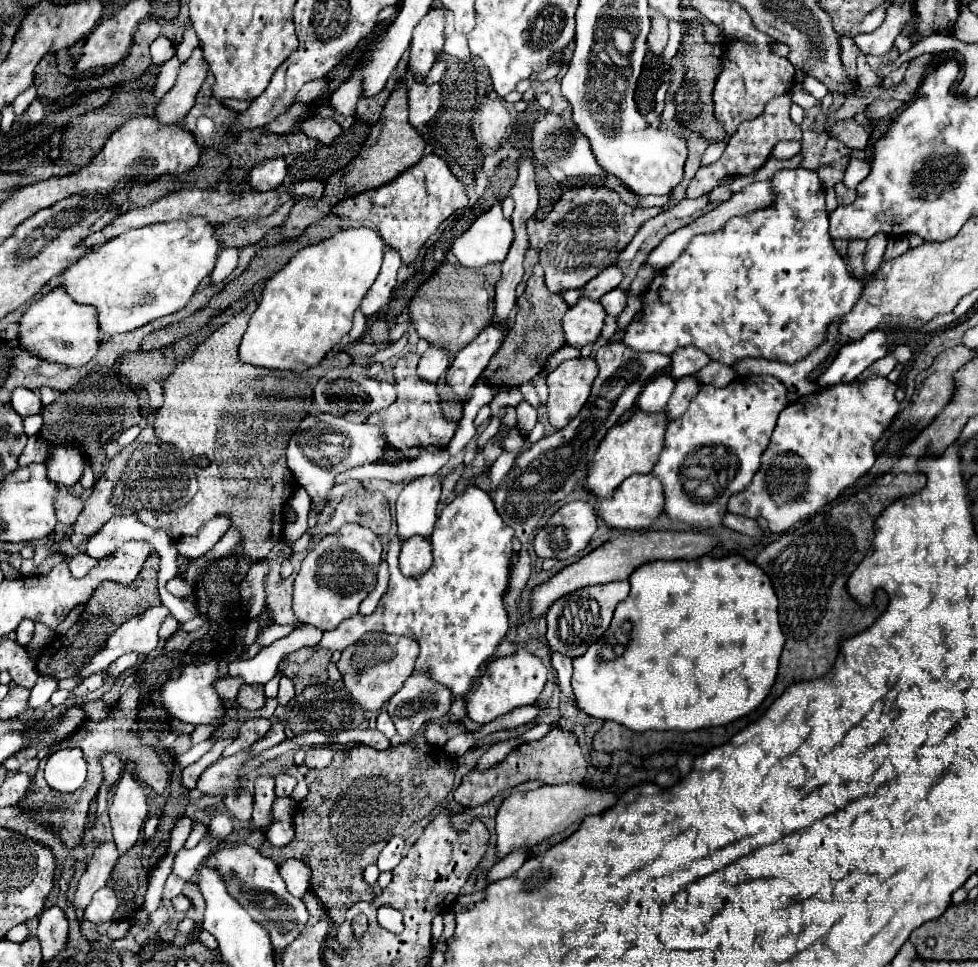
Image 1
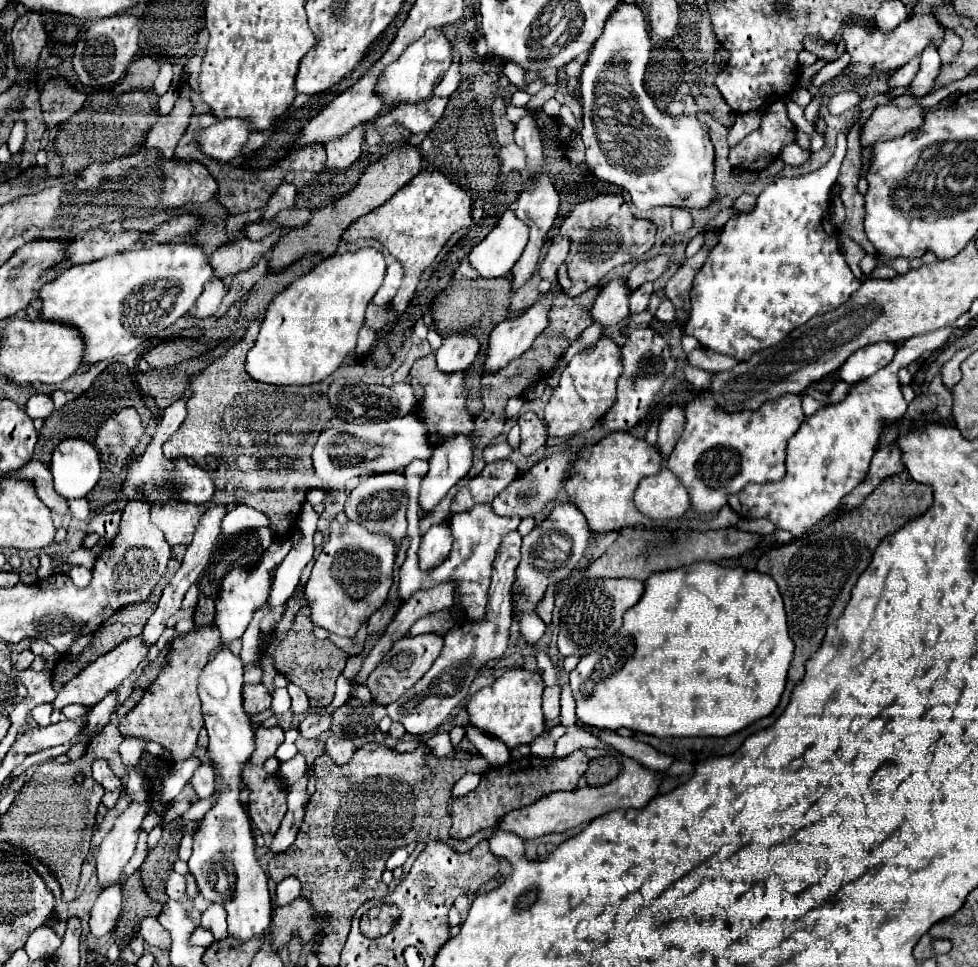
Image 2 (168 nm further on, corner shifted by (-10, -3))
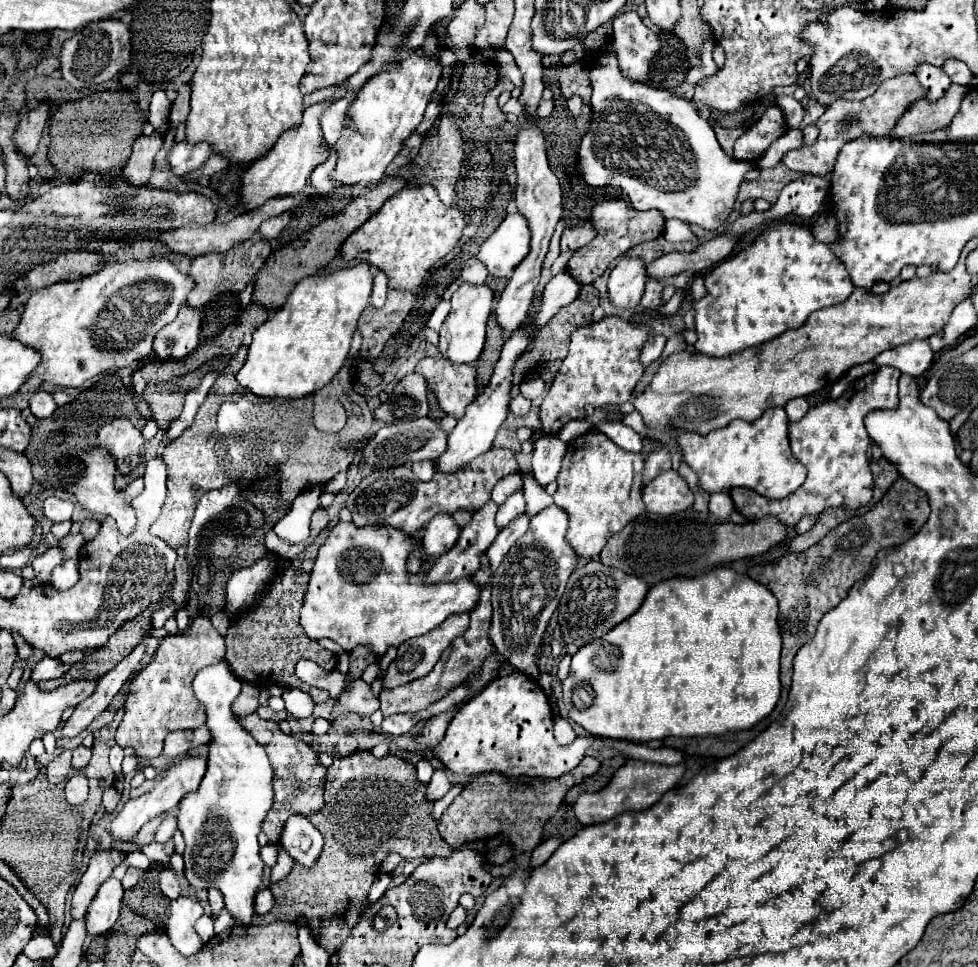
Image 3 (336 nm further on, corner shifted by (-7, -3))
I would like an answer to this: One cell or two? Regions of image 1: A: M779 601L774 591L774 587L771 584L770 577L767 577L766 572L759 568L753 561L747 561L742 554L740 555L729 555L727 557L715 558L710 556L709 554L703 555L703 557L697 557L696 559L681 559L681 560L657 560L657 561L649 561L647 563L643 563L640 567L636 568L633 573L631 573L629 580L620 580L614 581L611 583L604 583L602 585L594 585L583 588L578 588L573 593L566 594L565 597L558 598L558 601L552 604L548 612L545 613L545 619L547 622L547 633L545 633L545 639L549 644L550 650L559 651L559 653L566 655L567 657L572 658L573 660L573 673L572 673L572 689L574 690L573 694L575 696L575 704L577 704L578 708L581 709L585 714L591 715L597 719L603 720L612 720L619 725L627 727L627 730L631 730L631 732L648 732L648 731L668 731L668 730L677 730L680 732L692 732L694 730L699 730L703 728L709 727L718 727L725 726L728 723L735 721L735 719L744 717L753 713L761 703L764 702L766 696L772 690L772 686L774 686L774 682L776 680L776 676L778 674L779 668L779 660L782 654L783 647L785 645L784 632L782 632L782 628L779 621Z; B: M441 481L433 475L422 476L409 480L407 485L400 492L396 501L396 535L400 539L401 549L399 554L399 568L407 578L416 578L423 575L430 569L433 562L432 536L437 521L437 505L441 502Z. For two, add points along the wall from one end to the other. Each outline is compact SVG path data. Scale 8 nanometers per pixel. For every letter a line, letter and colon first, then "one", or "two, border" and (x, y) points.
A: two, border (629, 580), (629, 592), (613, 610), (610, 623), (601, 635), (573, 660)
B: two, border (431, 538), (414, 535), (401, 541)

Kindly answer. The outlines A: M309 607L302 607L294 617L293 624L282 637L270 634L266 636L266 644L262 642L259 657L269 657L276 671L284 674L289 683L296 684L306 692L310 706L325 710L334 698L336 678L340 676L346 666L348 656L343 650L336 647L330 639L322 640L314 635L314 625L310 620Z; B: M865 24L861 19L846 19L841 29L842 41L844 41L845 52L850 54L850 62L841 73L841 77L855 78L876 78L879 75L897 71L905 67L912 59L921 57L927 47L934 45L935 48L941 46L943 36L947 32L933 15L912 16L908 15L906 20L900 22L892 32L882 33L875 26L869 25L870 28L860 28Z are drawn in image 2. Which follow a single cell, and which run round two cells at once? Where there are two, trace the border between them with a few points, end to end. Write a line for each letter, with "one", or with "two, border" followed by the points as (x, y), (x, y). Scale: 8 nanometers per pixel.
A: one
B: one

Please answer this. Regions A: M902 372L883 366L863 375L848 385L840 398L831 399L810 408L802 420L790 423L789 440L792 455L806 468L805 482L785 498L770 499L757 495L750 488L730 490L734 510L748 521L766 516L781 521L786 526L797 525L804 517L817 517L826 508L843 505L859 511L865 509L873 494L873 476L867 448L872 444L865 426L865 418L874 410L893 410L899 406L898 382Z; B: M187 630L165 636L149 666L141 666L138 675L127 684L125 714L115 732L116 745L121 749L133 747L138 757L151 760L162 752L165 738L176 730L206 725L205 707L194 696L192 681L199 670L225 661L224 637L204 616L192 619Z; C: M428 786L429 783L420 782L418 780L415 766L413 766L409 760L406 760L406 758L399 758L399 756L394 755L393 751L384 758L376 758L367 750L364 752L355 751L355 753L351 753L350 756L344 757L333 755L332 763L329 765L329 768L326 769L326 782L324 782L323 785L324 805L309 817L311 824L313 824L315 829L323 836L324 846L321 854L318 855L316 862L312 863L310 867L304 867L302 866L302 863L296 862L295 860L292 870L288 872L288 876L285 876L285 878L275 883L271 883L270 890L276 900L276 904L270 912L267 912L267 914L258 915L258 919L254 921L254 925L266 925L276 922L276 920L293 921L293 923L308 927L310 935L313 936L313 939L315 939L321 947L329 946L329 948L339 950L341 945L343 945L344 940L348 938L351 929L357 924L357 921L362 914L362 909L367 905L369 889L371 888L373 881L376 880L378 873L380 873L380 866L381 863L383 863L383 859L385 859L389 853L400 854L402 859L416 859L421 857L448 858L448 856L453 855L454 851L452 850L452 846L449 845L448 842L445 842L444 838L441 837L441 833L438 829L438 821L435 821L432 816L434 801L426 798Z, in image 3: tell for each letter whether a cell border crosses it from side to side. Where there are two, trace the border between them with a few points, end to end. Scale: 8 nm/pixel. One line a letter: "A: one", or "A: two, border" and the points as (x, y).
A: one
B: one
C: one

